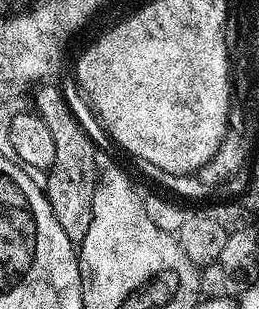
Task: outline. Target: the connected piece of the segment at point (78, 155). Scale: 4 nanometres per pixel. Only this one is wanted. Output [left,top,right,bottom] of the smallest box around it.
[33,83,100,243]

